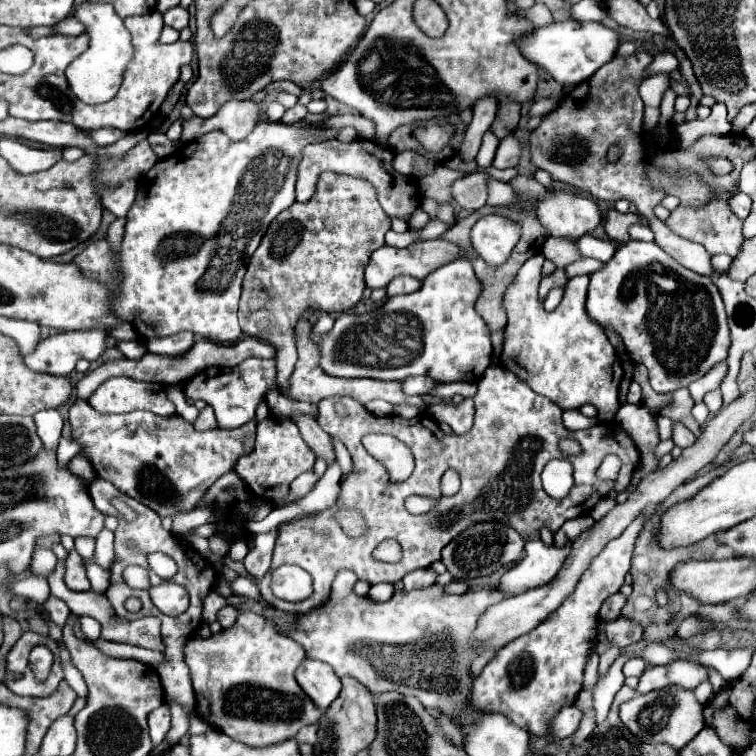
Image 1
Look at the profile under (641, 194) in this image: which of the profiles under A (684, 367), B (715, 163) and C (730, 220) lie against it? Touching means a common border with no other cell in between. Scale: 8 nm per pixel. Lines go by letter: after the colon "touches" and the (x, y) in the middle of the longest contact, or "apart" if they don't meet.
A: touches (680, 263)
B: apart
C: touches (687, 238)

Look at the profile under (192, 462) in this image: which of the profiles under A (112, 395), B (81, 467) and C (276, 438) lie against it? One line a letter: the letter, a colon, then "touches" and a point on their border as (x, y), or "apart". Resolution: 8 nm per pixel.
A: touches (129, 412)
B: touches (89, 462)
C: touches (250, 451)

